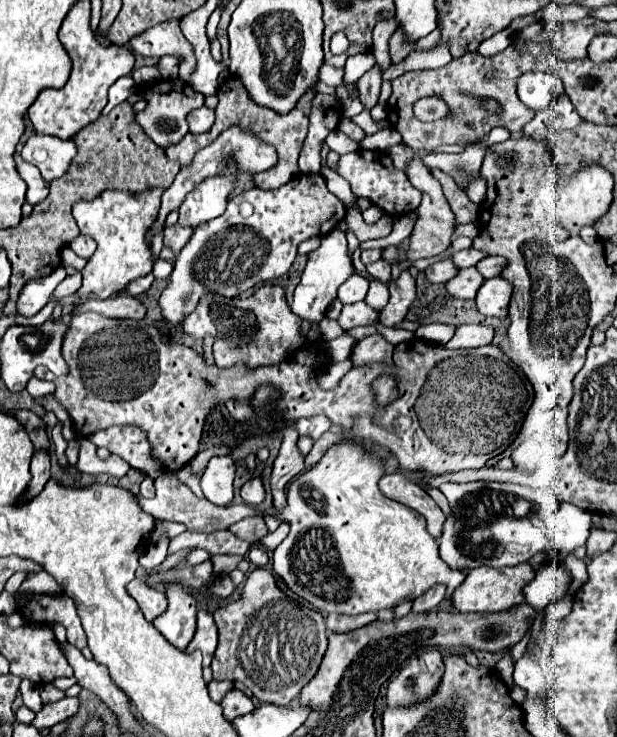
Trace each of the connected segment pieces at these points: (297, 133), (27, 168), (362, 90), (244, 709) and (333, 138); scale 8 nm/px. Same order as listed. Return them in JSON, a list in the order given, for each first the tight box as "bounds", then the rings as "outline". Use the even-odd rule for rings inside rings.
[{"bounds":[167,75,317,189],"outline":[[[229,75],[223,85],[219,87],[217,91],[217,97],[219,97],[219,103],[215,107],[215,113],[217,113],[217,119],[215,119],[215,125],[207,131],[207,133],[201,133],[201,135],[193,135],[193,133],[187,133],[177,145],[171,145],[167,147],[167,157],[175,159],[181,163],[181,167],[185,165],[185,161],[191,161],[193,153],[199,151],[203,145],[209,145],[219,133],[223,133],[223,129],[227,129],[227,125],[251,125],[251,129],[255,129],[255,135],[257,137],[263,137],[263,141],[275,145],[277,153],[279,153],[279,165],[275,169],[269,169],[269,171],[263,171],[263,173],[257,173],[255,175],[255,183],[257,187],[261,189],[277,189],[281,185],[285,185],[287,181],[291,181],[291,177],[295,177],[299,173],[299,167],[297,167],[297,157],[299,157],[299,151],[303,147],[303,137],[307,135],[307,125],[309,125],[309,107],[311,107],[311,101],[315,97],[317,89],[309,89],[299,101],[297,105],[287,113],[287,115],[279,115],[277,111],[273,109],[267,109],[267,107],[261,107],[257,105],[255,101],[251,101],[247,89],[243,87],[241,79],[237,75]]]},{"bounds":[17,161,49,205],"outline":[[[19,161],[19,163],[17,163],[17,171],[19,171],[21,179],[27,183],[27,201],[29,201],[31,205],[41,203],[41,201],[49,195],[49,183],[43,181],[41,173],[39,173],[31,163]]]},{"bounds":[357,63,381,109],"outline":[[[375,63],[359,81],[357,81],[357,91],[359,99],[365,105],[365,109],[371,109],[377,99],[379,99],[379,89],[381,89],[381,67]]]},{"bounds":[221,691,255,721],"outline":[[[229,691],[223,699],[221,699],[221,707],[223,707],[223,713],[225,713],[225,719],[227,721],[233,721],[235,717],[241,717],[241,715],[247,715],[255,709],[253,701],[243,693],[243,691]]]},{"bounds":[325,129,359,155],"outline":[[[335,129],[335,133],[331,133],[331,135],[327,137],[325,145],[329,145],[329,149],[337,151],[339,155],[345,155],[345,153],[349,153],[349,151],[357,151],[357,149],[359,149],[359,145],[357,145],[353,139],[349,139],[345,133],[341,133],[339,129]]]}]

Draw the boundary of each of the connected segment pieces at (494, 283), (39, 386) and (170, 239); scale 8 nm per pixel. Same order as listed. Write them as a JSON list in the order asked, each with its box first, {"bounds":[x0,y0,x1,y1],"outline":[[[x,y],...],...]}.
[{"bounds":[477,277,513,319],"outline":[[[501,277],[487,279],[477,293],[477,309],[483,315],[503,319],[509,313],[511,293],[513,293],[513,285],[509,281],[503,281]]]},{"bounds":[26,376,55,398],"outline":[[[32,376],[27,383],[26,390],[33,398],[39,398],[46,395],[53,395],[55,393],[55,385],[49,381],[41,381],[35,376]]]},{"bounds":[165,223,193,255],"outline":[[[175,223],[173,227],[165,229],[165,245],[171,247],[175,255],[179,255],[179,251],[183,249],[183,245],[187,245],[191,235],[193,235],[193,227],[183,227]]]}]

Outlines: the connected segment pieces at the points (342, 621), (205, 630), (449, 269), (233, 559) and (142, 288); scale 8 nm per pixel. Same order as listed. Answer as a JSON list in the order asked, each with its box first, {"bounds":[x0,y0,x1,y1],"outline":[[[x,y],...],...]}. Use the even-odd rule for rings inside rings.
[{"bounds":[327,613,377,633],"outline":[[[331,613],[327,615],[327,629],[335,631],[335,633],[349,633],[353,629],[365,627],[369,623],[373,623],[377,619],[377,613],[363,613],[363,615],[339,615],[339,613]]]},{"bounds":[187,611,217,665],"outline":[[[199,611],[197,613],[197,631],[195,637],[191,639],[191,643],[187,645],[187,653],[199,649],[203,653],[203,665],[211,665],[213,659],[213,651],[217,647],[217,625],[211,617],[209,611]]]},{"bounds":[425,259,459,283],"outline":[[[443,259],[443,261],[435,261],[425,269],[425,275],[431,283],[447,283],[449,279],[453,279],[459,273],[459,269],[455,267],[455,263],[451,259]]]},{"bounds":[211,555,243,573],"outline":[[[213,555],[211,557],[215,573],[231,573],[233,569],[237,569],[237,565],[241,561],[243,561],[243,557],[239,557],[239,555]]]},{"bounds":[125,273,155,296],"outline":[[[149,273],[149,275],[146,275],[145,277],[141,277],[129,283],[125,291],[126,293],[132,296],[139,296],[145,293],[151,287],[154,279],[155,278],[153,273]]]}]

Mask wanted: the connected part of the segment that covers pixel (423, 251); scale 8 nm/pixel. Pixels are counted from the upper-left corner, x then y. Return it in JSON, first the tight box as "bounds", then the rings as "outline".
{"bounds":[407,153,455,261],"outline":[[[415,153],[413,159],[407,163],[407,177],[409,177],[411,185],[423,193],[423,201],[421,201],[419,211],[417,211],[419,219],[415,221],[415,229],[413,229],[413,235],[411,235],[411,247],[409,247],[407,255],[409,255],[411,261],[441,255],[443,251],[447,251],[451,247],[453,231],[455,231],[455,217],[453,217],[453,211],[449,209],[449,203],[447,203],[447,199],[441,191],[441,183],[433,181],[431,169],[421,161],[419,153]]]}

